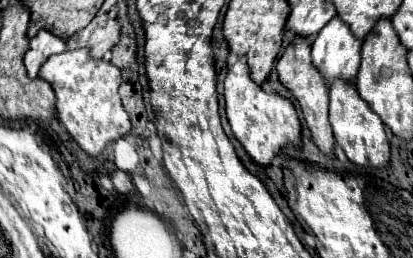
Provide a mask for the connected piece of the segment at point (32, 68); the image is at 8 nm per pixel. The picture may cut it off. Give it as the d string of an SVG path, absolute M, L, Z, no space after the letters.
M40 30L32 40L30 40L30 50L26 52L24 56L24 66L28 70L28 76L30 78L36 78L44 60L54 56L54 54L60 54L66 50L66 42L58 36L54 36L52 32L48 30Z

